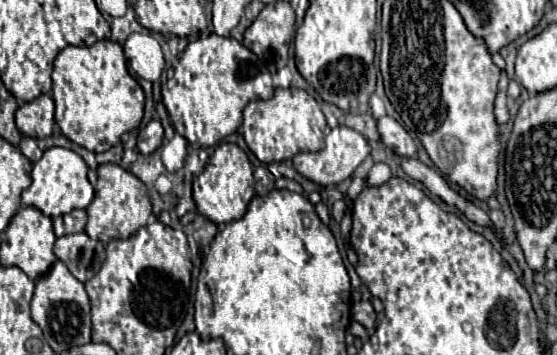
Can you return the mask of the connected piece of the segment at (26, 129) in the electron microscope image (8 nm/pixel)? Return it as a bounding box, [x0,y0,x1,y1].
[16,95,54,139]

